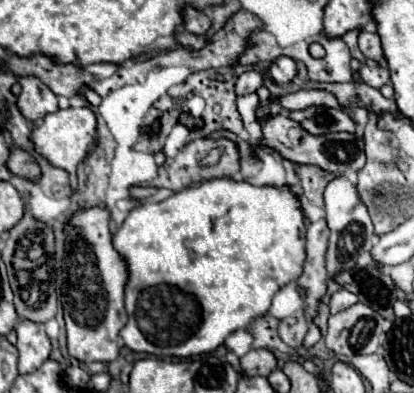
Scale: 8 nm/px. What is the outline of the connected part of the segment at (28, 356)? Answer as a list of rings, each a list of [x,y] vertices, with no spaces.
[[[20,320],[20,324],[16,326],[16,332],[18,332],[16,348],[20,352],[18,372],[20,374],[30,374],[42,362],[46,362],[46,358],[50,358],[52,346],[50,346],[50,340],[44,332],[44,324]]]

